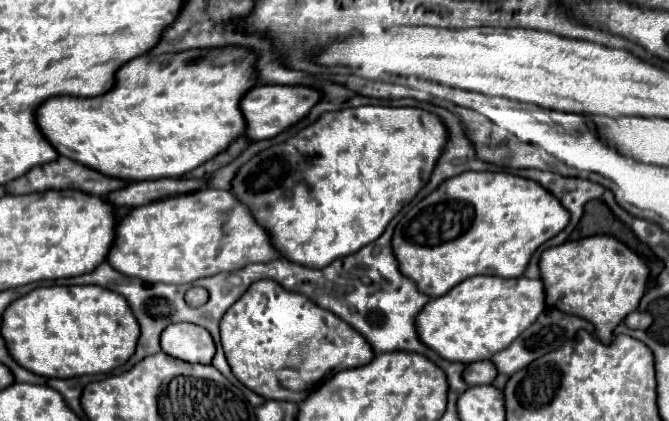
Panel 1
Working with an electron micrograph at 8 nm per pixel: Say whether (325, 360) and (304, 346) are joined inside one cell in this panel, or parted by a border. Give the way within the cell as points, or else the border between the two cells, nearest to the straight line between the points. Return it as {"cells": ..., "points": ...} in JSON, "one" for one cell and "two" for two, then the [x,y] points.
{"cells":"one","points":[[314,356]]}

